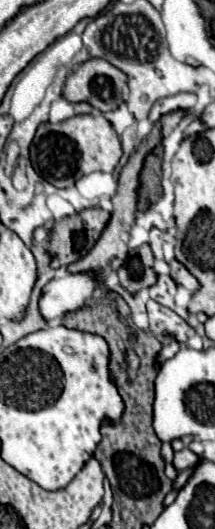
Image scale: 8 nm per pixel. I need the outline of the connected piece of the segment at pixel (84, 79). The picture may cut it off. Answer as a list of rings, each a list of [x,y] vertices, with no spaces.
[[[88,59],[66,77],[62,95],[70,103],[88,101],[98,111],[114,111],[122,103],[126,77],[104,59]]]

